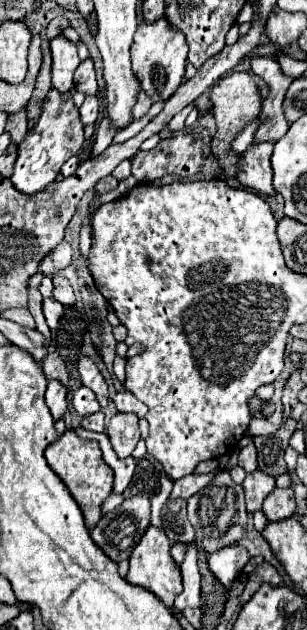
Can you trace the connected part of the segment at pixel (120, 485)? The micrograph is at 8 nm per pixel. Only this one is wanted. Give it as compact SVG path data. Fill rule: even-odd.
M76 427L74 431L82 439L96 439L100 443L100 449L104 453L104 461L114 469L114 493L122 493L128 487L128 483L130 483L130 479L134 475L134 459L132 457L118 459L116 453L110 447L110 441L108 441L106 433L92 433L92 431L86 431L82 427Z

